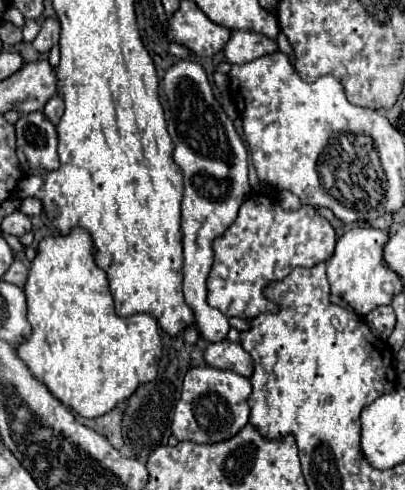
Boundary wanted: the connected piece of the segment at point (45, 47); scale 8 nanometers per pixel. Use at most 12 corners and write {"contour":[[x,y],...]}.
{"contour":[[55,17],[45,19],[33,41],[39,53],[59,43],[61,33]]}

